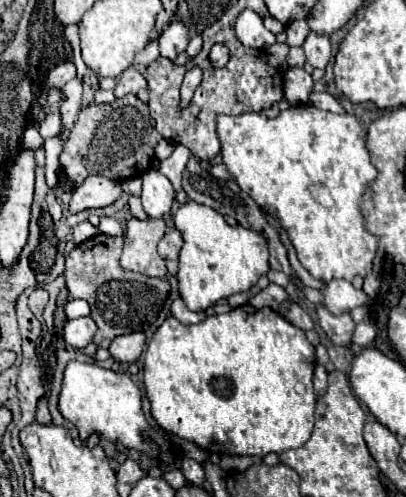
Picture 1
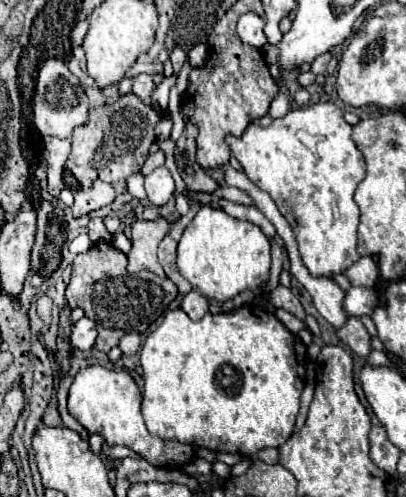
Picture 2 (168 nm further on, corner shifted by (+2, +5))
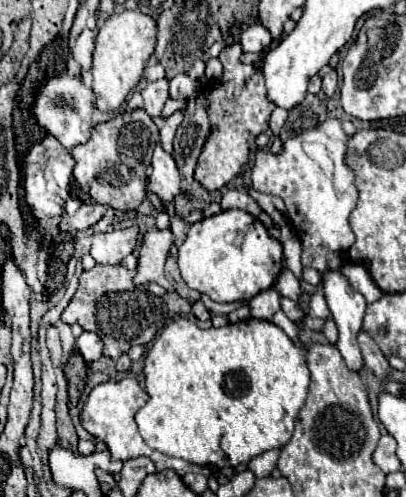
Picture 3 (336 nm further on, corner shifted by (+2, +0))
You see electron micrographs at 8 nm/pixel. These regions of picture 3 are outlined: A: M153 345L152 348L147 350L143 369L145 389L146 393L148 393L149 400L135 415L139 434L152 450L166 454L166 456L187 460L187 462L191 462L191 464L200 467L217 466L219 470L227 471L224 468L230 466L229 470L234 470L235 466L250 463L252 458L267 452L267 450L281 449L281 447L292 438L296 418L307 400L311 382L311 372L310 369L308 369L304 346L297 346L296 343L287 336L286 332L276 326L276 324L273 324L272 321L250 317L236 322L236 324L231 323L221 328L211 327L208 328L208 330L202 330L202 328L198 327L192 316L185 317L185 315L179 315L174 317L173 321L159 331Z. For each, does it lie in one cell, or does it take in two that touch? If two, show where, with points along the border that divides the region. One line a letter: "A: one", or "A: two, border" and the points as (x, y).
A: one

